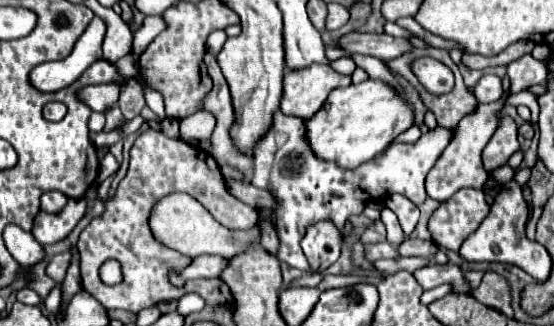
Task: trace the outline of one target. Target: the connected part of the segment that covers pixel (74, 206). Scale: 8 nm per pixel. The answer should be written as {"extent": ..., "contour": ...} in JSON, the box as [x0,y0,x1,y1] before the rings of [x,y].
{"extent":[31,199,87,245],"contour":[[[69,199],[65,209],[59,211],[59,213],[41,211],[35,217],[35,223],[33,223],[33,229],[31,229],[35,233],[35,239],[41,245],[57,243],[57,241],[65,239],[71,233],[71,229],[79,223],[79,219],[83,217],[85,207],[87,207],[85,199]]]}

